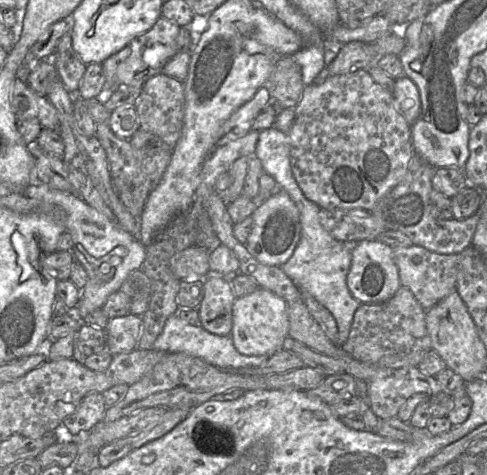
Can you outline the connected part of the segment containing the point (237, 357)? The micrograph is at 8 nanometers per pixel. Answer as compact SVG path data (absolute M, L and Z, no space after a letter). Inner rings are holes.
M175 314L168 318L163 331L153 344L154 349L164 352L183 352L198 357L221 370L236 370L243 367L259 366L268 356L246 356L237 351L230 336L216 335L201 325L191 325Z

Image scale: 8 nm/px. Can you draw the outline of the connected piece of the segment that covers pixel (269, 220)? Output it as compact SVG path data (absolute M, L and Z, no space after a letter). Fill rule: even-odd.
M280 189L263 200L251 215L253 228L246 242L246 248L262 264L282 266L293 255L301 234L300 214L287 192Z

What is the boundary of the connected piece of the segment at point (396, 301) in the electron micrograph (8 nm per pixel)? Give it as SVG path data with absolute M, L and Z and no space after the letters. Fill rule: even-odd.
M401 286L389 300L361 304L357 308L348 338L341 347L364 363L392 369L417 367L425 354L432 350L425 311L413 293Z

